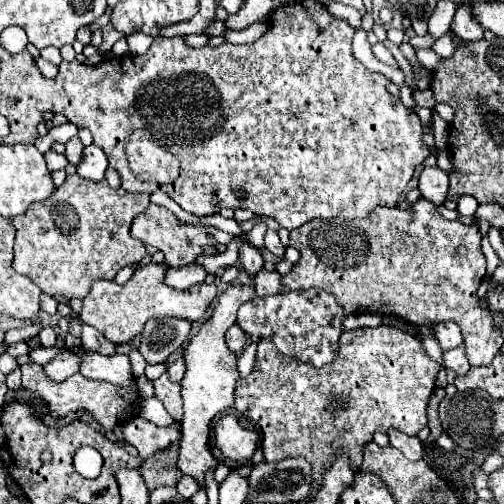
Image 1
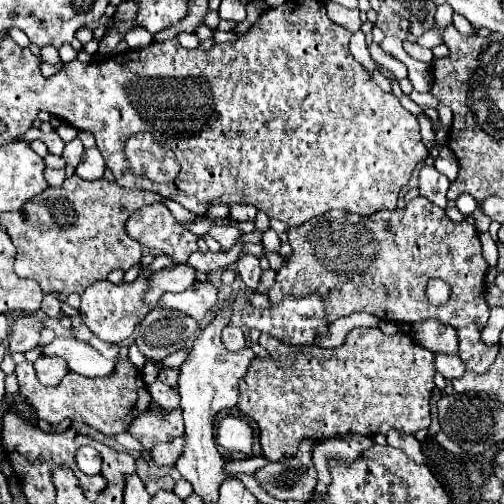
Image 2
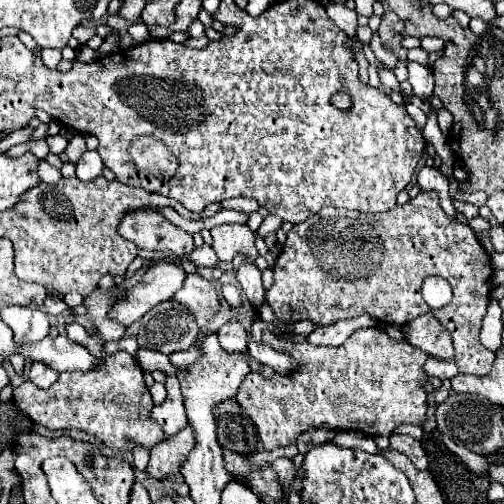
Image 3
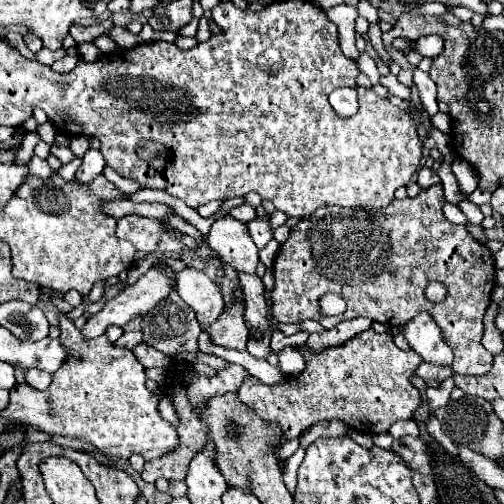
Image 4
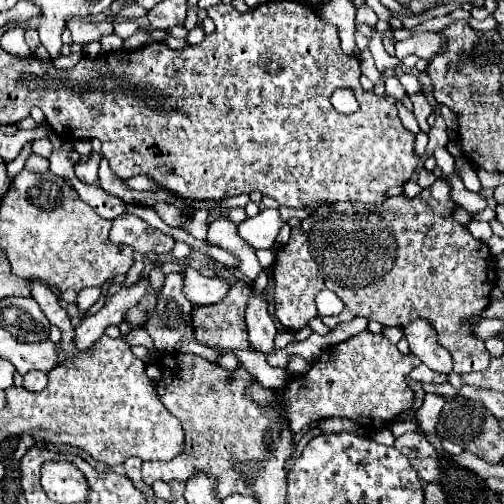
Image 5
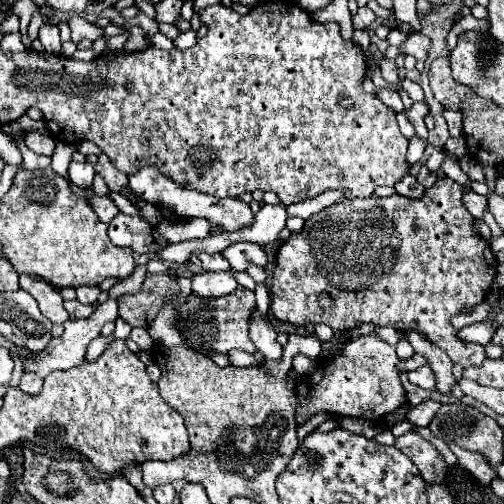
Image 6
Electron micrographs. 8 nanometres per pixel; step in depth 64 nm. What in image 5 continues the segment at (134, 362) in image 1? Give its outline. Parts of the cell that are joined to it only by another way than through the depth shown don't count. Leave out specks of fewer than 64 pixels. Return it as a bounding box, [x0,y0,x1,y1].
[126,328,154,350]

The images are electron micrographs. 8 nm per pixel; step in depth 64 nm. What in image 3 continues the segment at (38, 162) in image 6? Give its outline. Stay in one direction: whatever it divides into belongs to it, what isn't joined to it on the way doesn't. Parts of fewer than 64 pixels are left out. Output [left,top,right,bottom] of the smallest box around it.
[38,160,62,184]

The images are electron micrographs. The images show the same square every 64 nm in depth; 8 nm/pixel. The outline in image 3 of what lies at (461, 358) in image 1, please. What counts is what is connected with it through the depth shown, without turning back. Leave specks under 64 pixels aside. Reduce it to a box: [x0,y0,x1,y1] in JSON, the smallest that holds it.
[424,358,458,380]

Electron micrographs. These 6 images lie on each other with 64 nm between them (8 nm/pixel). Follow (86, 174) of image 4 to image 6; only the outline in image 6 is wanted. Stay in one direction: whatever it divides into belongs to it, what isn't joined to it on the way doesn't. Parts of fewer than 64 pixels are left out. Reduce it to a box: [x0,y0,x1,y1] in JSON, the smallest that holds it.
[68,162,94,188]

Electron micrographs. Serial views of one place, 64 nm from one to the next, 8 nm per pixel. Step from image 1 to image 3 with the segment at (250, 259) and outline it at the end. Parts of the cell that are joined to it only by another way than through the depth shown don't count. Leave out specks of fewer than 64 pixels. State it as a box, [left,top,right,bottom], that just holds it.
[236,262,264,312]

